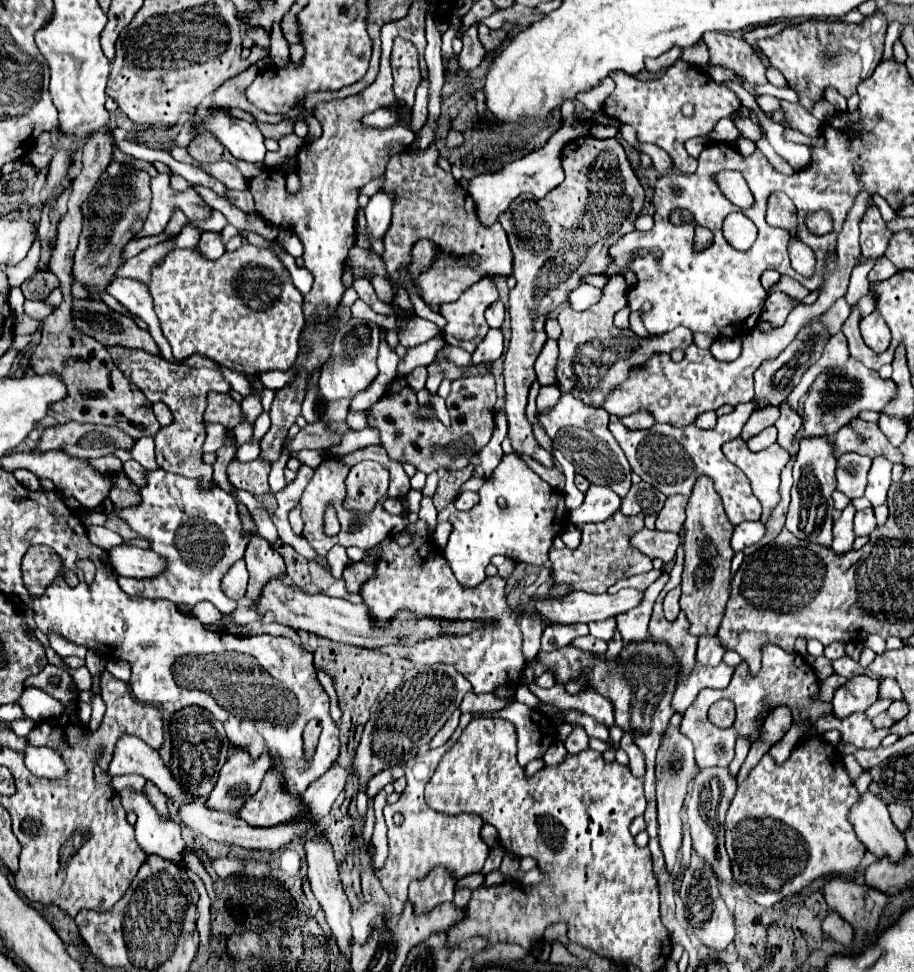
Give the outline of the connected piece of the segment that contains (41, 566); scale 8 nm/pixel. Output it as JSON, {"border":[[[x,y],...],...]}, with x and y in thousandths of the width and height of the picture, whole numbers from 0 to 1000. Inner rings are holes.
{"border":[[[37,561],[28,567],[24,587],[26,600],[37,614],[44,614],[63,592],[69,592],[72,600],[79,605],[86,599],[80,587],[70,587],[68,575],[55,563],[48,561]]]}

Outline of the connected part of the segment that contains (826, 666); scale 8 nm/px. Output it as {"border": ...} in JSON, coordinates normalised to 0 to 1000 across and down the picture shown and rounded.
{"border":[[[895,676],[891,680],[891,690],[893,690],[893,697],[899,701],[904,697],[908,697],[912,692],[912,686],[910,686],[910,680],[904,678],[904,676]]]}

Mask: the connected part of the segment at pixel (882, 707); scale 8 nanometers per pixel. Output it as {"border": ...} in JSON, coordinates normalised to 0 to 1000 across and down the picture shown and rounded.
{"border":[[[973,718],[961,719],[951,729],[947,730],[946,735],[950,740],[954,741],[958,736],[968,731],[978,720]]]}

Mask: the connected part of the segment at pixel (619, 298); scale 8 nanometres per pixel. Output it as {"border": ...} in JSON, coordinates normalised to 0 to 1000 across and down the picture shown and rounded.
{"border":[[[672,283],[659,297],[659,308],[639,322],[617,316],[611,324],[615,345],[613,345],[613,367],[611,367],[611,396],[615,404],[628,404],[643,417],[659,417],[670,398],[676,398],[689,384],[691,378],[702,376],[713,363],[733,363],[737,359],[751,359],[757,355],[757,341],[751,336],[740,336],[720,347],[702,349],[689,338],[676,338],[670,332],[674,320],[685,316],[687,293],[681,283]]]}

